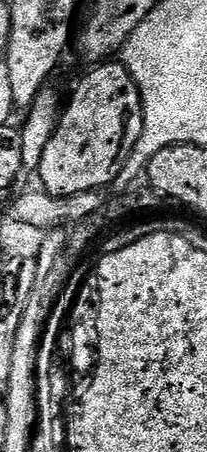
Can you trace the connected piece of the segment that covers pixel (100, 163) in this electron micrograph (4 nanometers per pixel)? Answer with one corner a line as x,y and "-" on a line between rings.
107,60
90,68
78,82
74,95
65,103
55,134
44,149
43,159
36,175
41,189
52,196
71,198
80,192
101,191
102,186
117,183
118,173
124,168
130,154
135,153
144,129
142,92
134,82
128,68
118,60

